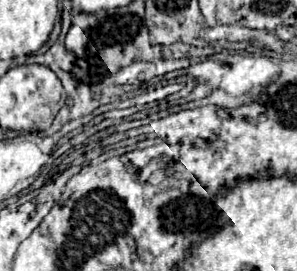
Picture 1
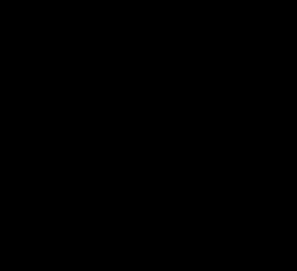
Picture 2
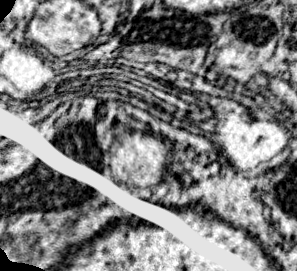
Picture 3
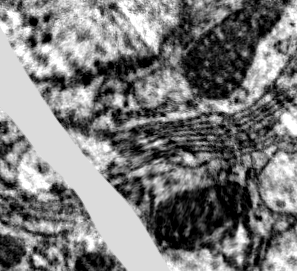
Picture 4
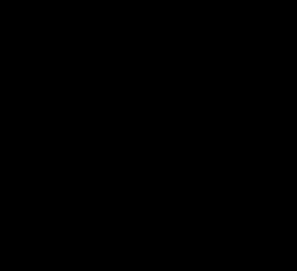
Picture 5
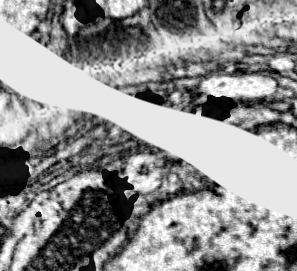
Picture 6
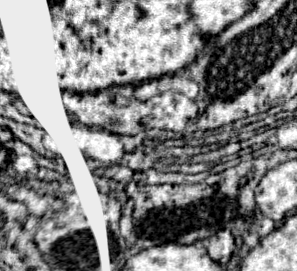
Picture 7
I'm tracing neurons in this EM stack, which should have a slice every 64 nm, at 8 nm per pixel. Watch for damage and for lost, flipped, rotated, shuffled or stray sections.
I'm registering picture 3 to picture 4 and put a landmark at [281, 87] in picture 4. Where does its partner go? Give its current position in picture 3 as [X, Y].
[30, 113]

